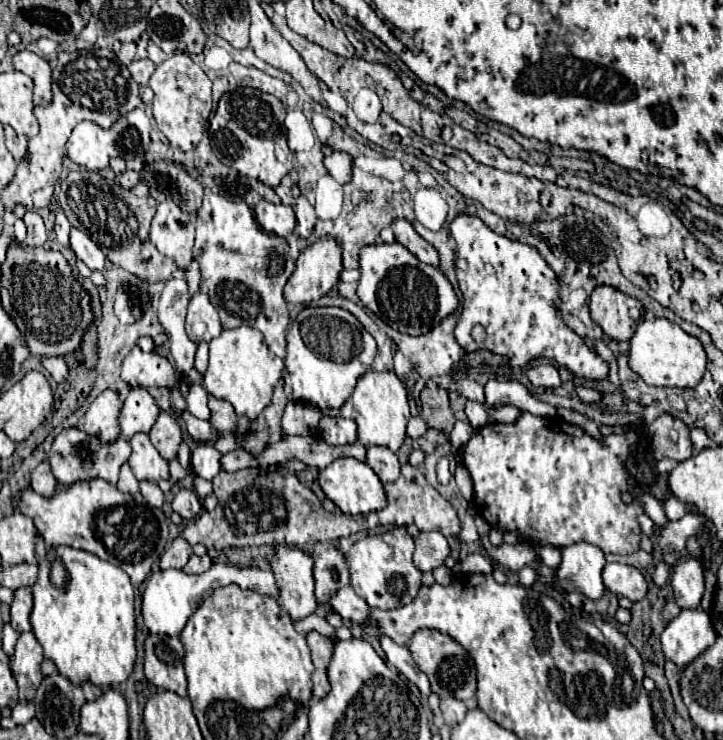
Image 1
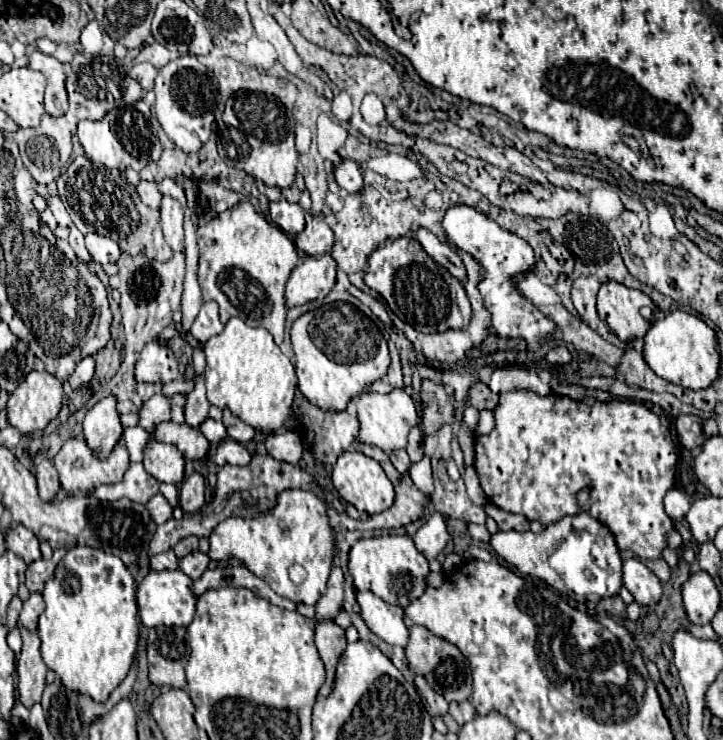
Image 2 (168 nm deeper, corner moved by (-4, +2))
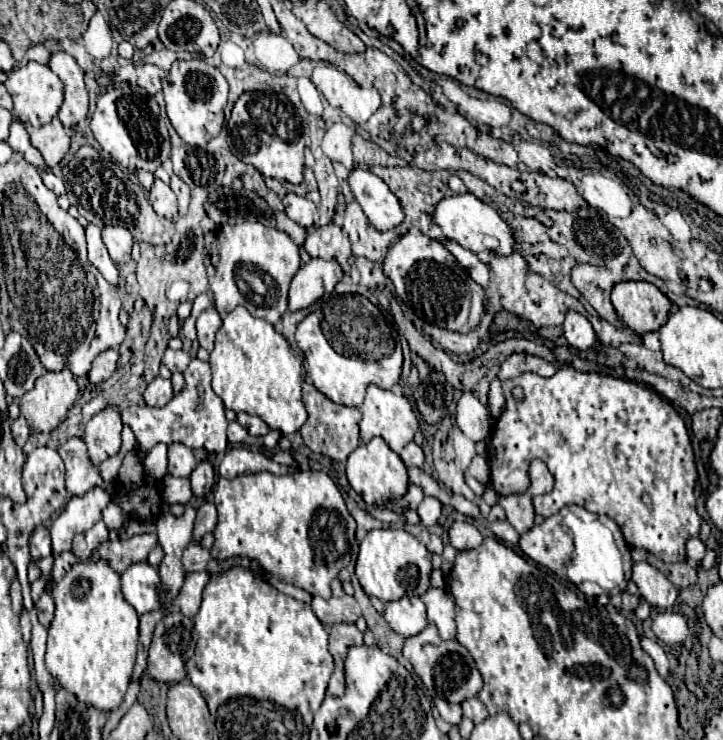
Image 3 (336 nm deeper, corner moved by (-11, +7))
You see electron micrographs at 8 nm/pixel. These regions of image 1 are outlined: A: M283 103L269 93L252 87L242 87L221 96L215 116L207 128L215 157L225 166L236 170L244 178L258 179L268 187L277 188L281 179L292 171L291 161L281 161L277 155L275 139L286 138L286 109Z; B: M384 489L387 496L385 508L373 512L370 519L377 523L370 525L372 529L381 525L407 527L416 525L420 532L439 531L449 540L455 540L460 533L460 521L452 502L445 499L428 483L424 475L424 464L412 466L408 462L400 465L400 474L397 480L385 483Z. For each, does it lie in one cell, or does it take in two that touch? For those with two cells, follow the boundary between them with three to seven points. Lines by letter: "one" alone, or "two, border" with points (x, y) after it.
A: one
B: one

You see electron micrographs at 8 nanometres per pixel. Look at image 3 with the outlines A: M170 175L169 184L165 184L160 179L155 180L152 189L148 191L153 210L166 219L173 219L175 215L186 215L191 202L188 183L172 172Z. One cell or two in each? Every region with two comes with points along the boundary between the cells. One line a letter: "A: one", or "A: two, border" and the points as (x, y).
A: two, border (169, 184), (176, 197), (177, 212), (179, 214)

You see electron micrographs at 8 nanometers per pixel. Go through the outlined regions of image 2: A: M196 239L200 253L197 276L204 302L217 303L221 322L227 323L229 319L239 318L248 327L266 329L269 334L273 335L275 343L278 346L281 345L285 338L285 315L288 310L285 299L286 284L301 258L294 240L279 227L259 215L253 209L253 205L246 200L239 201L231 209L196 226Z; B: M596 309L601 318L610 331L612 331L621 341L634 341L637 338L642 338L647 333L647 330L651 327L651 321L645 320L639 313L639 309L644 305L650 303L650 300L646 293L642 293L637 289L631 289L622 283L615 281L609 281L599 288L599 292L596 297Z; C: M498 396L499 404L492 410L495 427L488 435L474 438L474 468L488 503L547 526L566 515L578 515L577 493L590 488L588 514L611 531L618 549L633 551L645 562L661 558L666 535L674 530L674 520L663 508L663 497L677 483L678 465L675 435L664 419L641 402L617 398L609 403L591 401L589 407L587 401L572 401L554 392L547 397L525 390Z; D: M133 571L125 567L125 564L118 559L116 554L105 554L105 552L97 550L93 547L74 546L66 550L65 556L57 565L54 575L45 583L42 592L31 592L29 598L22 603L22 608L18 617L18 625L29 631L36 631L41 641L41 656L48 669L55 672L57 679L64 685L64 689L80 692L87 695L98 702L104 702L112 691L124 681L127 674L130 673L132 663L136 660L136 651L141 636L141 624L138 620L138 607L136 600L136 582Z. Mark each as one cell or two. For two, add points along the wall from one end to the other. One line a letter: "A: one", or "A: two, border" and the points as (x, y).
A: one
B: one
C: one
D: two, border (42, 592), (44, 608), (38, 615), (36, 630)

